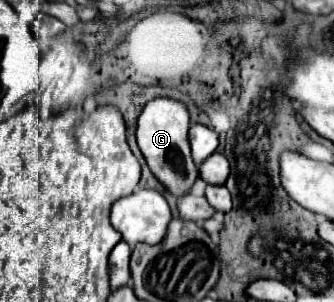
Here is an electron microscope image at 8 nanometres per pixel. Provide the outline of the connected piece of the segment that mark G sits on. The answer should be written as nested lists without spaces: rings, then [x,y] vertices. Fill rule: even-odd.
[[[171,97],[151,99],[143,107],[143,111],[137,119],[137,145],[139,145],[141,153],[145,155],[149,169],[177,197],[189,193],[199,175],[197,167],[191,159],[191,149],[189,149],[189,141],[187,141],[189,123],[191,123],[191,117],[189,117],[189,109],[185,107],[185,103],[171,99]]]

